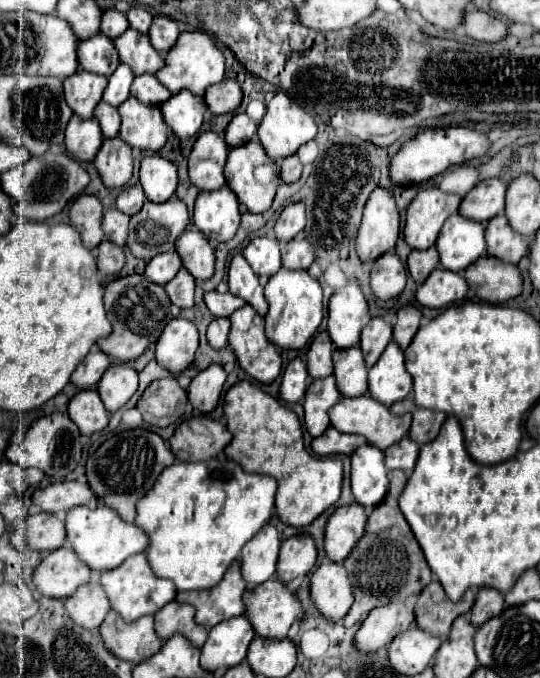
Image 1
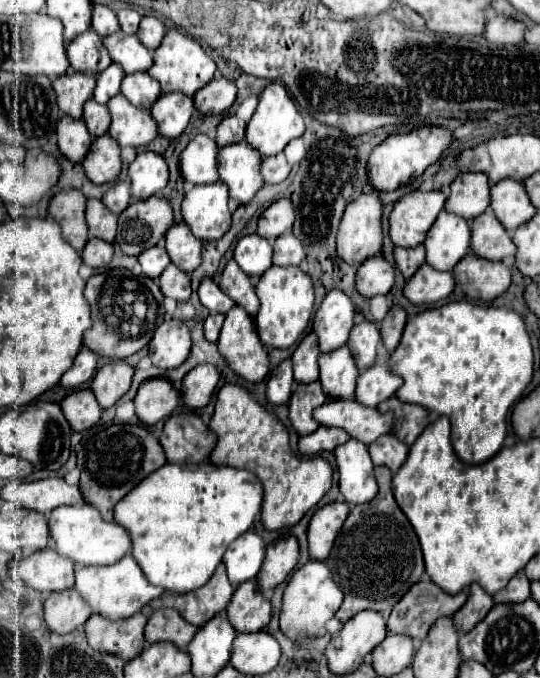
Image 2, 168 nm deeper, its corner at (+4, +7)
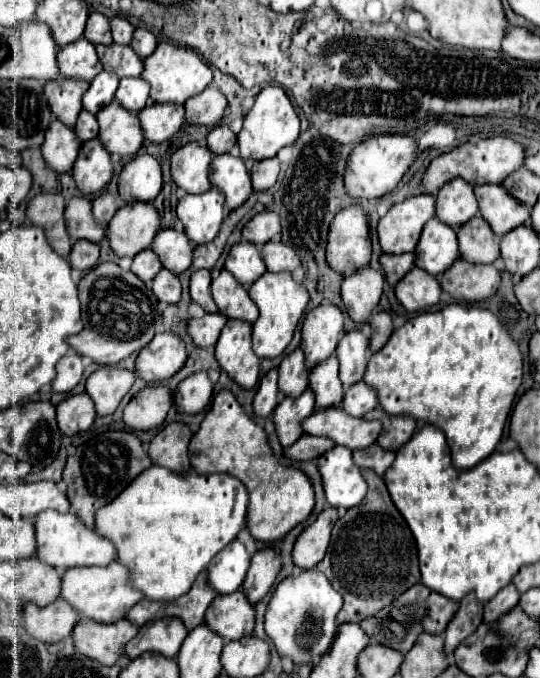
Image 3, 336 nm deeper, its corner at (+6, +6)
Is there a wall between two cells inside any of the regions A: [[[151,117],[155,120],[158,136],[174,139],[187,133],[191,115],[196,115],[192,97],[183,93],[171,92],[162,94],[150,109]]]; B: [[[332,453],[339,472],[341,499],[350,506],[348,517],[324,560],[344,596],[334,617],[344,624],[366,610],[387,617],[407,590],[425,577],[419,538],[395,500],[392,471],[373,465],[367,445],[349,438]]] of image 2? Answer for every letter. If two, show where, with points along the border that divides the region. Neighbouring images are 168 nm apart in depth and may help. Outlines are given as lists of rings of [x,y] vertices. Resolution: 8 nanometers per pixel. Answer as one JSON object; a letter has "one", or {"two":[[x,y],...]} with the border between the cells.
{"A":"one","B":{"two":[[374,466],[373,473],[377,491],[367,502],[350,506]]}}

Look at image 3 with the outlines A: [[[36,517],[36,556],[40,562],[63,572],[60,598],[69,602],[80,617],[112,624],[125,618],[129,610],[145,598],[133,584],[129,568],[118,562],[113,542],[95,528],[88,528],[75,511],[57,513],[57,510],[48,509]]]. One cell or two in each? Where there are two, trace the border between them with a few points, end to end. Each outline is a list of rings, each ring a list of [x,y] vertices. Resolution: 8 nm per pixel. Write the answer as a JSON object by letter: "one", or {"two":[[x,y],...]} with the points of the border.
{"A":{"two":[[116,559],[104,566],[74,566],[68,567],[63,572]]}}

